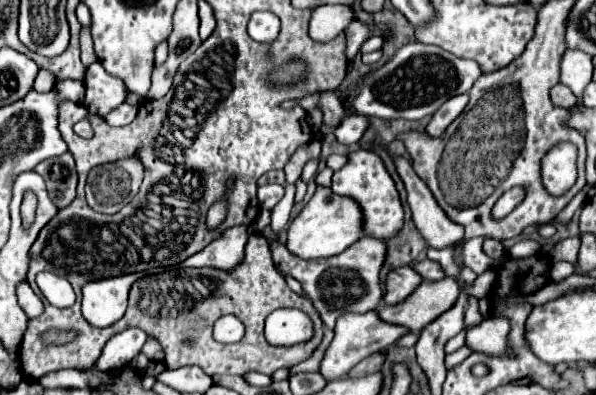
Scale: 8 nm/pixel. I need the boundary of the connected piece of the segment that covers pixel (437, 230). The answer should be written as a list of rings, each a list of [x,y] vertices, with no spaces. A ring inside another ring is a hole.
[[[394,156],[394,166],[404,182],[414,224],[424,236],[426,244],[436,250],[456,244],[464,234],[462,226],[446,218],[442,208],[434,202],[430,188],[418,178],[418,174],[412,170],[412,164],[404,156]]]

